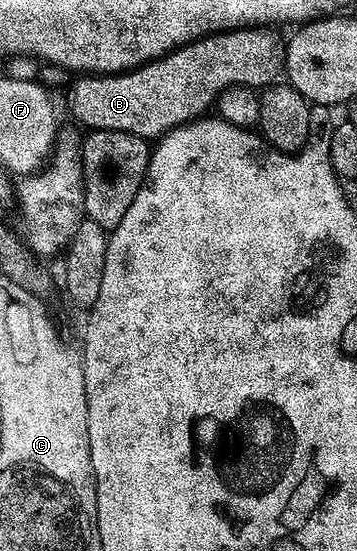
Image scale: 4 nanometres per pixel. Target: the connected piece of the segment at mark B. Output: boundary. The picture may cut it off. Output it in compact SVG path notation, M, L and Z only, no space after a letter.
M265 25L223 30L220 34L209 34L207 38L189 42L187 46L134 70L79 77L79 82L70 90L70 110L90 130L119 130L147 140L157 140L175 126L205 115L215 105L216 95L228 86L265 88L277 83L286 65L286 42L274 30L277 29Z

